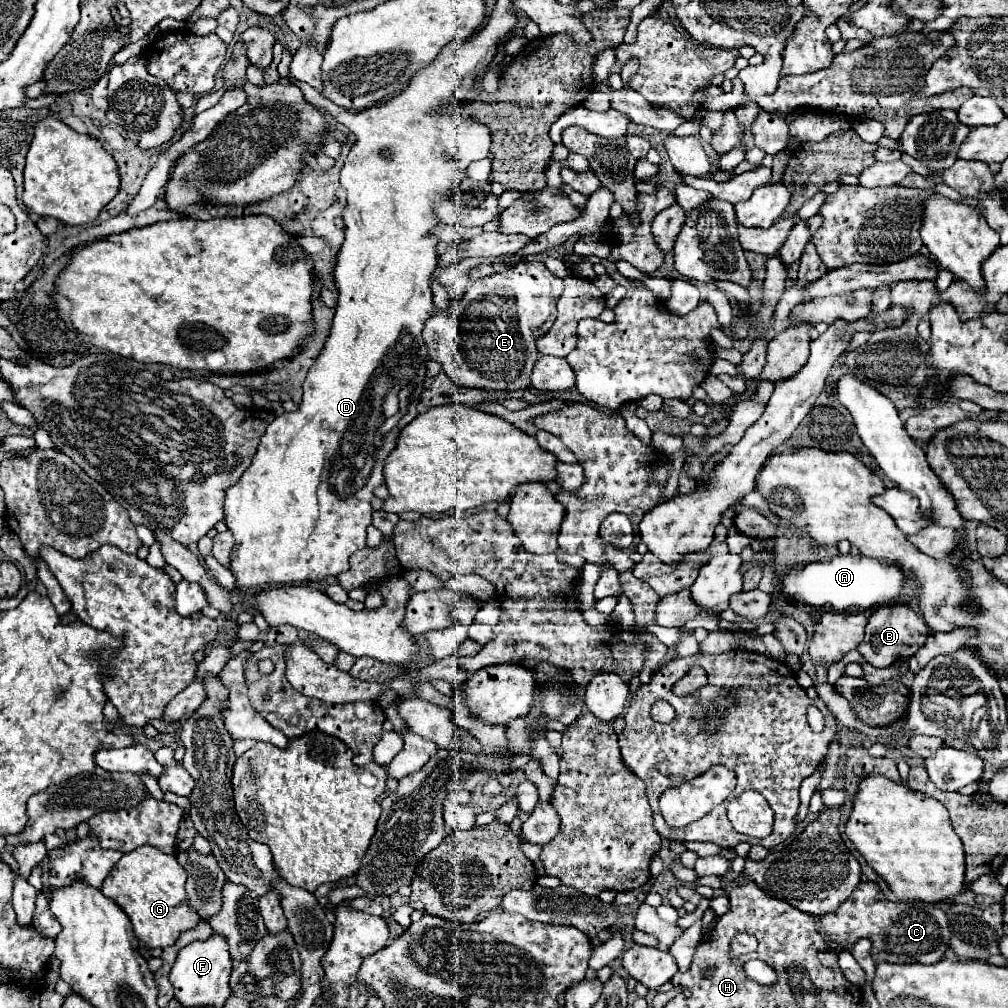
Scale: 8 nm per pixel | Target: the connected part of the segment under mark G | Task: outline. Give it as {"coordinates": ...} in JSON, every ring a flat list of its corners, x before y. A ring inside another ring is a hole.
{"coordinates":[[143,845,129,851,115,863,111,873,105,877,101,891,127,913,133,923,135,937,149,949,155,949,173,945,183,931,199,923,197,913,189,907,185,879,187,873,177,863,175,855,161,853,151,845]]}

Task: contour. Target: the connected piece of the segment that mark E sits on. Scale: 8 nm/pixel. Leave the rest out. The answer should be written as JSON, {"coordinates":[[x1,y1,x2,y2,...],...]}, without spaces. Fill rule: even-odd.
{"coordinates":[[517,261,505,271,477,279,461,299,451,303,449,313,433,313,423,327,429,357,443,365,443,371,459,387,479,387,487,391,497,389,527,389,531,385,531,371,539,359,535,337,551,329,557,315,557,299,563,283,539,261]]}

